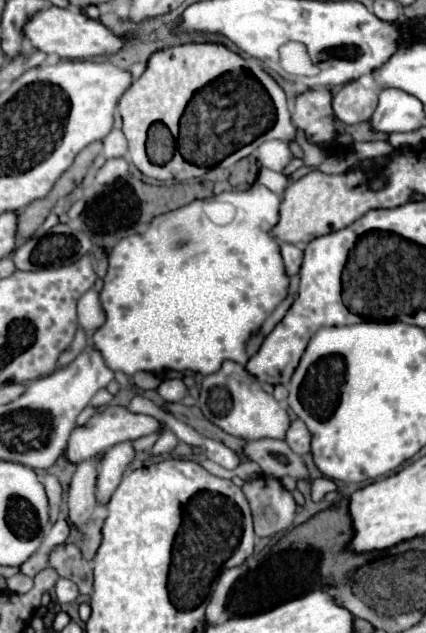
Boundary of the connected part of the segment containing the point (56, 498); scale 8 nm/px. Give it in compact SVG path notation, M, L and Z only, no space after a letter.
M46 474L44 476L44 488L46 488L48 500L50 500L50 522L56 522L60 500L62 500L62 488L60 488L58 478L52 474Z

